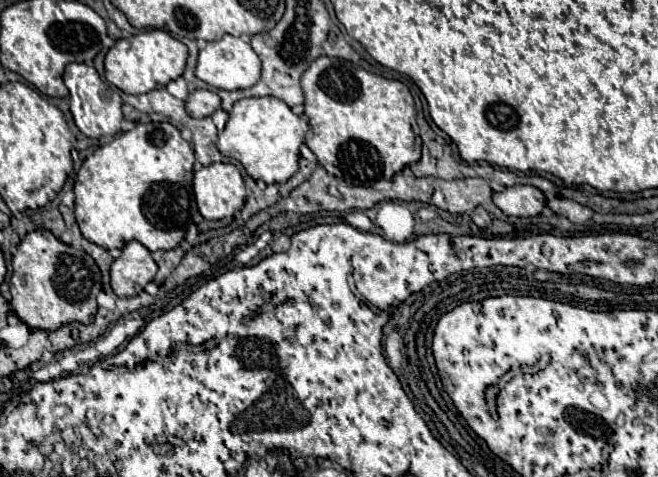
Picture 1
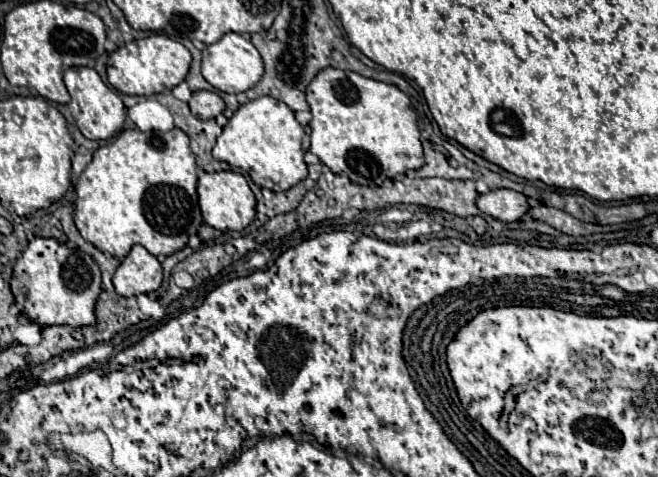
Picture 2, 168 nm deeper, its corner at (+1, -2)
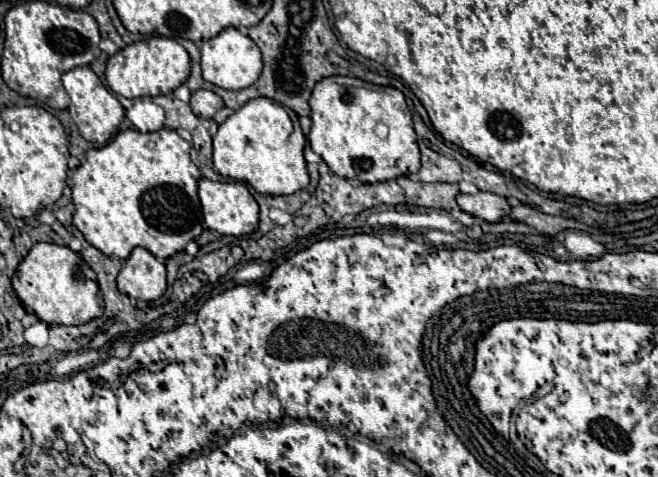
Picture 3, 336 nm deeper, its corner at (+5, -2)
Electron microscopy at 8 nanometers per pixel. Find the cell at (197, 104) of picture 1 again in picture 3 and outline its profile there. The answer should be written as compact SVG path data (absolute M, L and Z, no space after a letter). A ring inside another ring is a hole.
M198 89L198 91L194 91L192 97L190 97L190 107L192 107L192 111L194 111L198 117L210 119L210 117L214 117L214 113L216 113L218 109L224 107L224 101L222 101L222 97L218 97L214 91Z

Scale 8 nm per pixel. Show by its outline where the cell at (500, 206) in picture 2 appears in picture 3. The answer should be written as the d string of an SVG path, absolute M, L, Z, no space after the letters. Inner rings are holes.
M476 193L476 195L458 195L456 203L460 205L460 209L468 215L480 217L484 221L500 221L502 217L506 217L510 213L510 205L504 197L494 195L494 193Z

